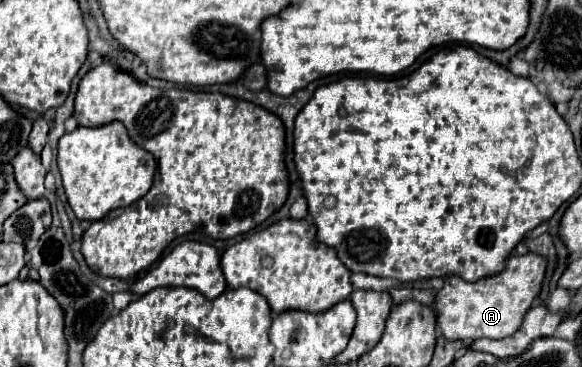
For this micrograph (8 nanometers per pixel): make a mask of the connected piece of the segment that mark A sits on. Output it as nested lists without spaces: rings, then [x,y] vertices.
[[[526,253],[520,257],[510,257],[504,269],[496,275],[482,277],[478,283],[468,283],[458,275],[444,277],[442,289],[434,297],[436,325],[440,333],[450,341],[466,339],[504,339],[510,337],[522,323],[522,317],[530,309],[530,303],[540,291],[542,277],[546,271],[546,261],[540,255]]]

